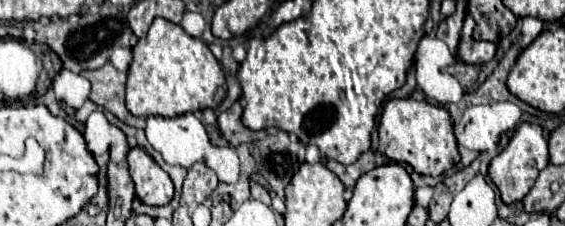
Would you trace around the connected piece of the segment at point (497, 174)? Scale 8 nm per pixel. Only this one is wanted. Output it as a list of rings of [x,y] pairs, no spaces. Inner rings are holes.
[[[519,124],[517,132],[513,134],[509,146],[497,154],[489,164],[489,178],[499,188],[501,200],[505,204],[515,204],[525,198],[525,194],[531,190],[531,186],[537,180],[537,174],[549,164],[549,152],[547,152],[547,136],[541,126],[537,124]]]

